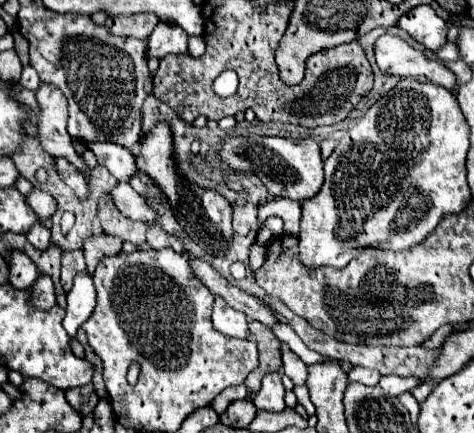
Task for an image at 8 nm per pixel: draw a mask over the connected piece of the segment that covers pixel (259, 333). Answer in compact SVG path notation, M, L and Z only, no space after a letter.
M252 321L250 333L252 333L254 341L258 343L258 351L260 351L260 365L246 377L248 397L254 397L260 389L262 377L266 373L282 369L282 353L280 353L280 341L274 337L270 327L262 325L260 321Z

